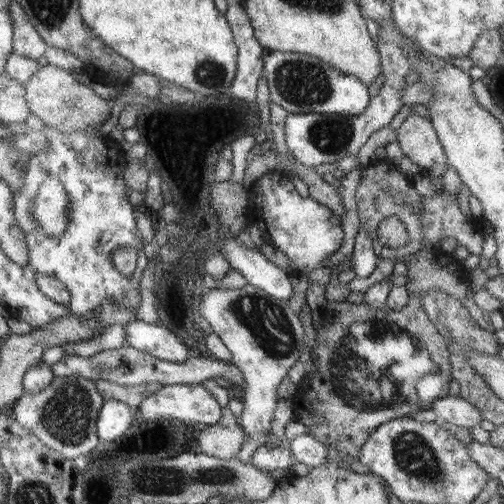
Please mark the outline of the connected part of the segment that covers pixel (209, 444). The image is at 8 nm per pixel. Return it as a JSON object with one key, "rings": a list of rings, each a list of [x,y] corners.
{"rings":[[[228,405],[220,411],[222,416],[219,421],[213,425],[205,425],[198,434],[198,446],[208,456],[230,460],[238,456],[248,435],[241,429],[237,423],[238,418],[230,411]]]}

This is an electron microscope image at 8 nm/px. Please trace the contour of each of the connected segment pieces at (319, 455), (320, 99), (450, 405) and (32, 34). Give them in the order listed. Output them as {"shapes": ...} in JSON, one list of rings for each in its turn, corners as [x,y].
{"shapes":[[[[308,431],[289,441],[287,447],[295,463],[305,464],[308,469],[322,468],[328,462],[328,448]]],[[[266,50],[263,54],[263,69],[270,90],[269,100],[280,104],[288,113],[358,116],[366,112],[371,99],[368,85],[363,80],[340,72],[315,56]]],[[[446,396],[446,398],[438,398],[432,402],[431,409],[436,414],[438,421],[450,422],[462,428],[468,428],[480,424],[483,416],[473,404],[456,396]]],[[[12,1],[9,4],[9,13],[14,27],[11,52],[34,60],[42,58],[49,44],[46,44],[40,33],[30,24],[24,9],[16,1]]]]}

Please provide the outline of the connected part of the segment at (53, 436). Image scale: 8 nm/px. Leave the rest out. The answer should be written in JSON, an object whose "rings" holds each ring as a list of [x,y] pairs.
{"rings":[[[75,375],[55,377],[42,392],[20,397],[12,405],[12,414],[24,428],[37,436],[44,446],[68,459],[86,458],[100,442],[97,418],[104,402],[94,381]]]}

